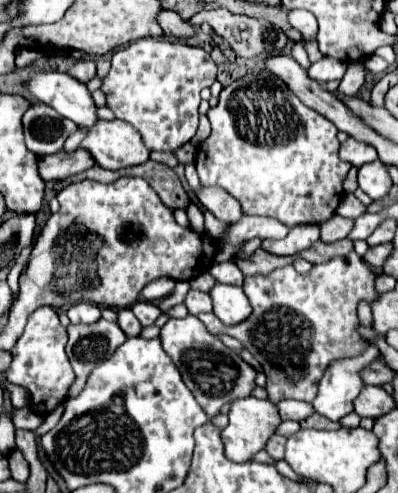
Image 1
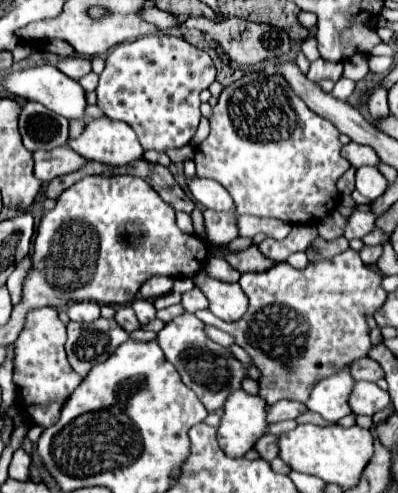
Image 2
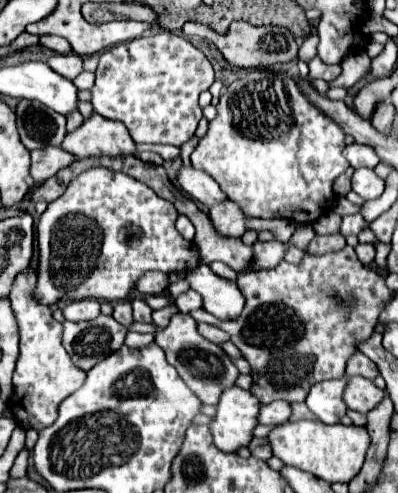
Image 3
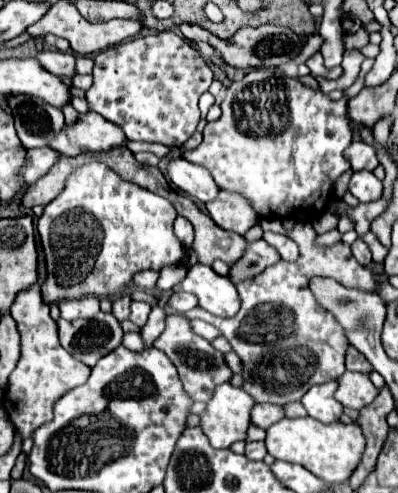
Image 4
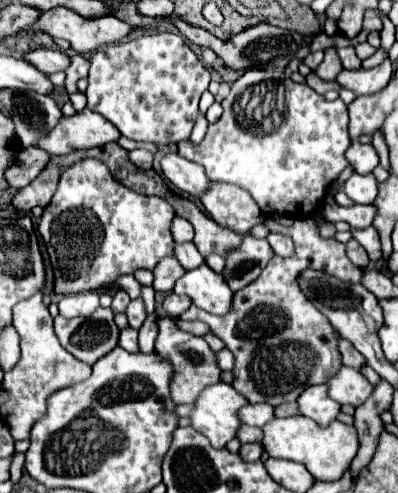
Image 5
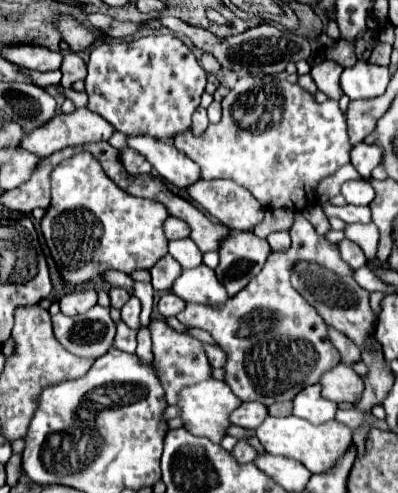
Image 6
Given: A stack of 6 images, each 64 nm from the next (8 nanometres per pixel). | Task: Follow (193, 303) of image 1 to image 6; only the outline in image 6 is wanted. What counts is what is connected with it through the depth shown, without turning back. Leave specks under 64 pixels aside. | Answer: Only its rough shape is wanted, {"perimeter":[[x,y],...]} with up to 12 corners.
{"perimeter":[[172,292],[162,294],[158,312],[164,318],[176,316],[186,302]]}

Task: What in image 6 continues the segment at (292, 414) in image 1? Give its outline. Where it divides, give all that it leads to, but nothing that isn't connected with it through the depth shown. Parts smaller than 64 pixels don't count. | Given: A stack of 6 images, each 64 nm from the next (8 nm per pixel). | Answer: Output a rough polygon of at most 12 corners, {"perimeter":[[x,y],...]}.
{"perimeter":[[242,402],[230,424],[254,430],[268,412],[260,402]]}

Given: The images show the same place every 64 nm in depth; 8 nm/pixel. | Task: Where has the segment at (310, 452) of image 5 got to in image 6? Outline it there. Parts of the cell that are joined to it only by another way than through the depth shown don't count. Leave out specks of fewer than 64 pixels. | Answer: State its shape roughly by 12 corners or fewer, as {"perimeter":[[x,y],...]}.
{"perimeter":[[268,416],[256,438],[268,454],[294,458],[312,474],[330,470],[352,430],[298,416]]}

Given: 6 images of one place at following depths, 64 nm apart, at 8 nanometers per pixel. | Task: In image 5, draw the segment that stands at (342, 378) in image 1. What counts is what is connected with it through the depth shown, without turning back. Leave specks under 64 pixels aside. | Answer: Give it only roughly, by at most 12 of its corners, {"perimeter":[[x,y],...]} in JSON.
{"perimeter":[[326,384],[310,386],[298,398],[300,414],[326,426],[340,412]]}

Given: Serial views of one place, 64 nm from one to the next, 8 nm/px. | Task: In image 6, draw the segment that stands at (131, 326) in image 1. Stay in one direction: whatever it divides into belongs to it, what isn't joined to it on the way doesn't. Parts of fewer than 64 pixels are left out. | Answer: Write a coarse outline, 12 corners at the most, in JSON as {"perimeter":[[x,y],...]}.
{"perimeter":[[110,288],[114,308],[122,308],[130,298],[126,288]]}

